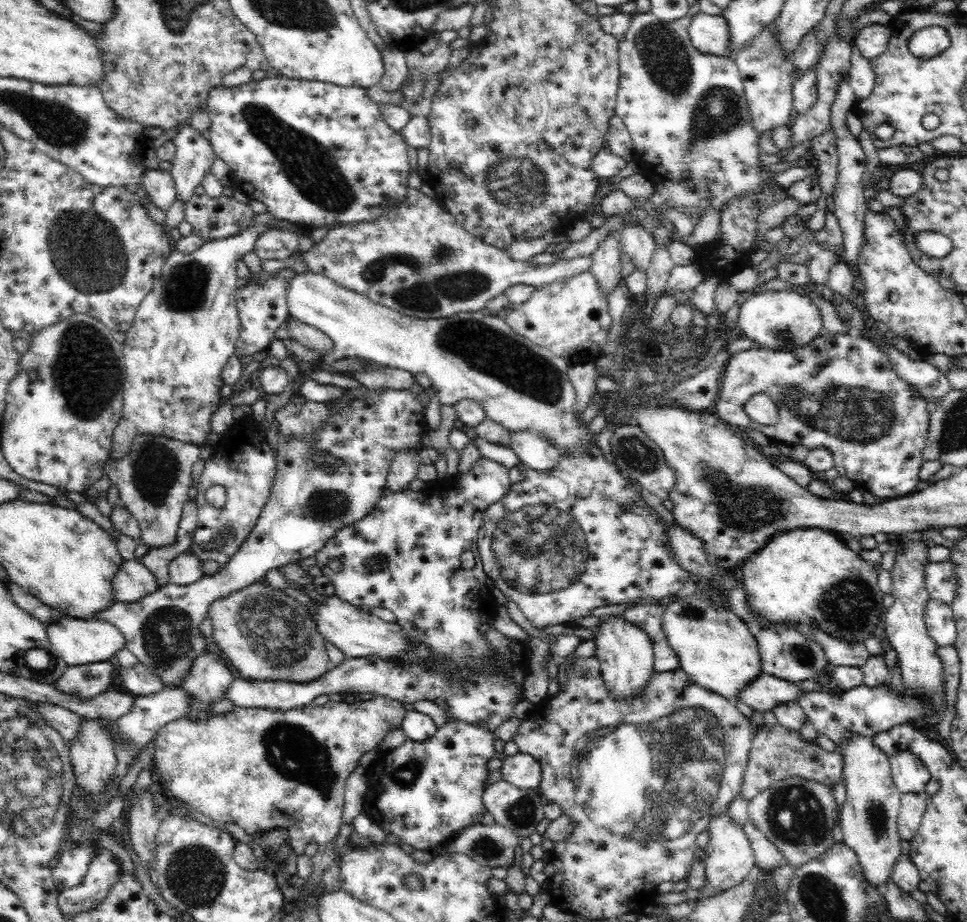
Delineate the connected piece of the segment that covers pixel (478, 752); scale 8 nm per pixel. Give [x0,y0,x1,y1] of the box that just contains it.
[364,720,498,850]

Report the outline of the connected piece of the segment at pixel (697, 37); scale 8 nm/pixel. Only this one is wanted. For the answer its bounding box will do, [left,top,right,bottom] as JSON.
[687,8,731,57]

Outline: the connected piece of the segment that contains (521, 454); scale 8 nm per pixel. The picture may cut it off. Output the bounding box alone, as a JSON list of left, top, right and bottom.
[511,432,563,475]

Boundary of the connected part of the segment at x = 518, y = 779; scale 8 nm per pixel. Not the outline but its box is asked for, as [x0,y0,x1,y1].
[500,753,540,790]

